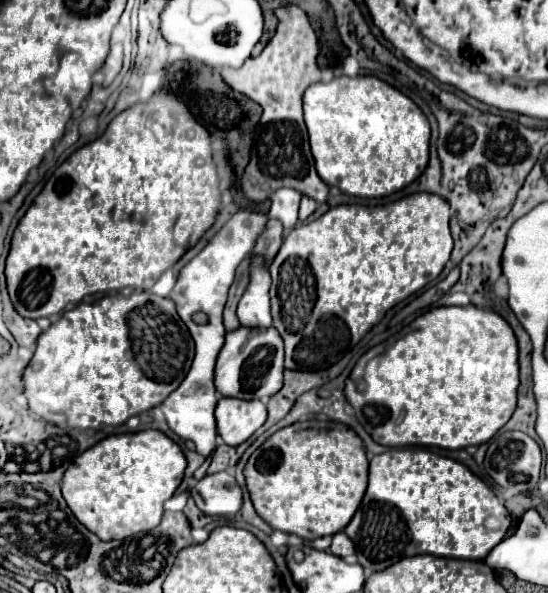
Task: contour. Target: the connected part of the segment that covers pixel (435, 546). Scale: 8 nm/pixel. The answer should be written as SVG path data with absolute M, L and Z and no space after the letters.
M392 449L372 457L366 495L352 521L346 525L344 533L356 545L356 557L364 569L364 575L370 575L374 571L390 567L402 557L420 553L456 559L484 559L490 549L504 539L510 523L510 513L502 505L502 501L462 463L424 449Z

